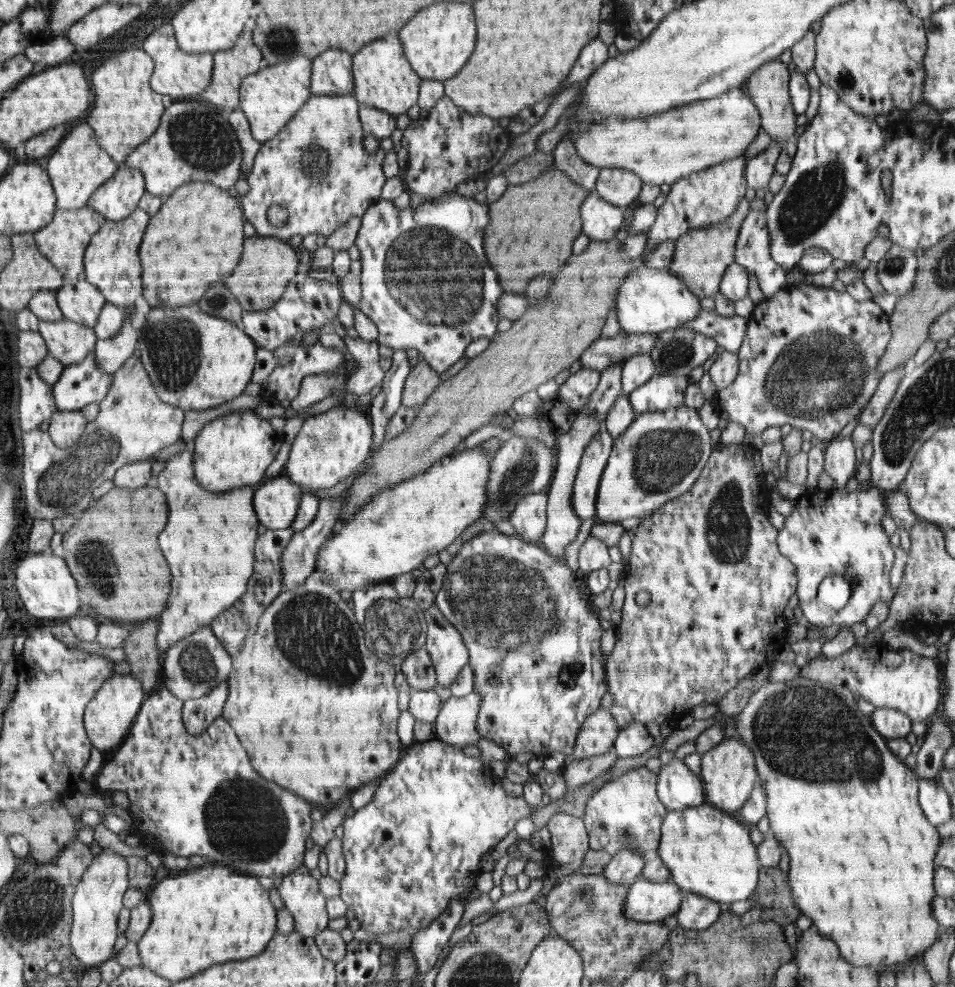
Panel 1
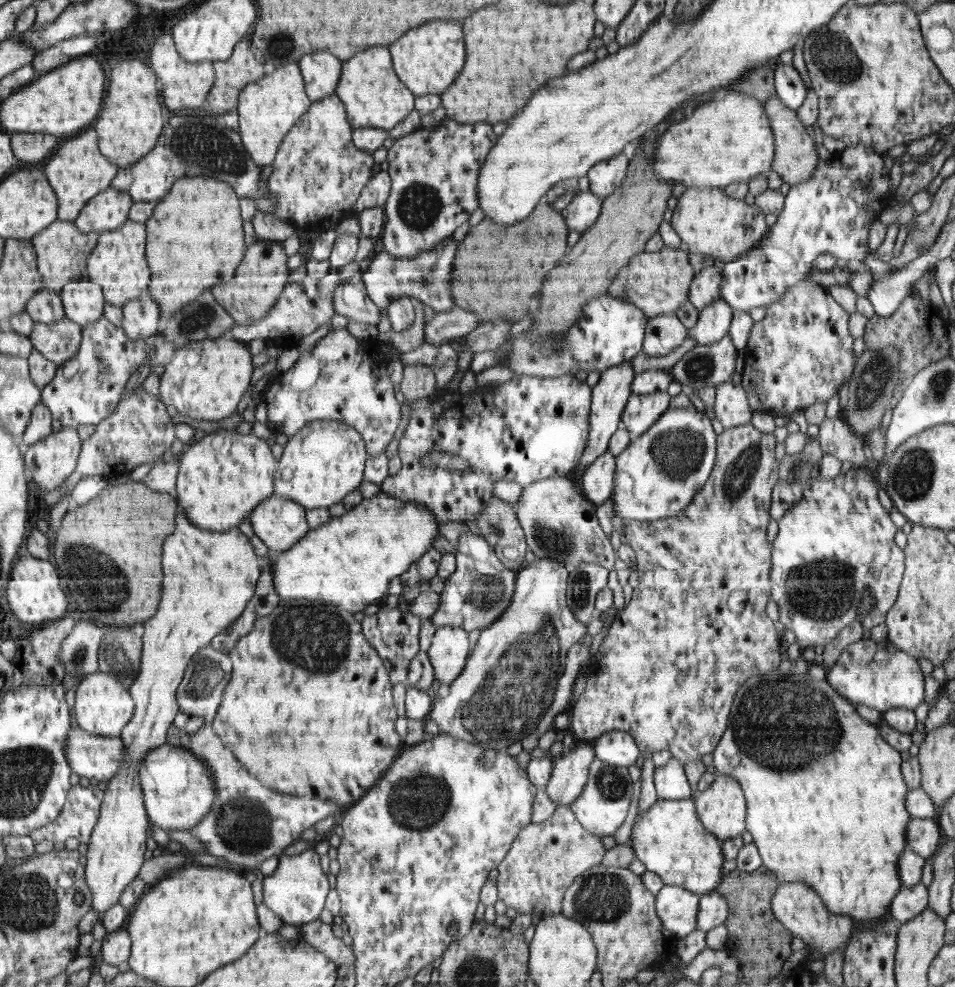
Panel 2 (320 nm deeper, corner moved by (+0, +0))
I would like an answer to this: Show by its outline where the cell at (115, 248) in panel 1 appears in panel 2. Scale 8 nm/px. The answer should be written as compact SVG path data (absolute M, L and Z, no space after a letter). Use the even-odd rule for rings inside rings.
M127 220L115 231L100 234L98 245L88 256L87 270L89 280L99 284L106 295L106 304L121 307L128 301L138 299L149 288L150 269L145 256L147 229L145 223Z

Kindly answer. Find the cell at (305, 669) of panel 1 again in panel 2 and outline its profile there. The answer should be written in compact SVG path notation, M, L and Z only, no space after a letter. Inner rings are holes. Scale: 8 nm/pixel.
M286 600L281 601L270 614L255 620L253 630L242 636L237 642L237 646L228 653L233 664L231 680L225 686L220 706L210 725L224 746L229 748L232 754L240 760L240 764L244 764L244 768L248 768L248 772L254 770L252 776L260 776L260 780L264 780L264 784L268 784L268 788L276 788L276 792L285 792L289 795L331 800L343 807L344 804L362 799L369 791L368 788L374 786L381 779L380 776L387 772L386 768L392 764L394 756L398 754L400 735L396 733L395 729L398 716L396 716L396 707L392 700L390 673L387 671L387 667L382 666L382 658L376 649L372 648L370 641L366 642L367 638L362 636L362 627L354 620L354 614L346 612L340 606L316 600ZM298 668L302 668L304 674L294 674L294 670L298 670ZM322 696L324 696L324 704L318 704L318 702L322 702L320 700Z

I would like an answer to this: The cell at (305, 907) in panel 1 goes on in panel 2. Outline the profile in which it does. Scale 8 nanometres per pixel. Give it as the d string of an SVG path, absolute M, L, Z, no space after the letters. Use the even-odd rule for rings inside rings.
M306 849L294 856L281 857L273 874L262 880L263 903L284 923L304 925L318 920L328 894L328 878L320 868L320 855L314 849Z

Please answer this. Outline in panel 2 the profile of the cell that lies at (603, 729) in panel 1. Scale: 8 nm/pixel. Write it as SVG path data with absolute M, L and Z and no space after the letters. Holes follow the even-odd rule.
M582 741L574 750L566 750L554 761L551 778L544 788L554 804L569 806L581 795L594 759L593 743Z

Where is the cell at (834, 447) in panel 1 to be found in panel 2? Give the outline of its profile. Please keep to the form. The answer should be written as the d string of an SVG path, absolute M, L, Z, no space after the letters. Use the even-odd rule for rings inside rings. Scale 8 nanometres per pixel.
M840 415L825 419L819 424L819 436L816 441L824 454L830 454L840 463L851 462L854 467L867 467L862 448L866 437L856 435Z

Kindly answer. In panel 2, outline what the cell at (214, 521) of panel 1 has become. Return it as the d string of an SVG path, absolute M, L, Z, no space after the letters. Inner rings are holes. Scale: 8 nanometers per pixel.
M183 512L180 513L176 522L178 522L176 532L168 538L168 544L164 544L164 572L168 572L168 576L164 576L164 600L160 600L156 616L151 616L142 623L144 635L140 670L138 676L128 687L137 702L131 722L124 727L124 732L119 737L125 752L128 753L123 756L125 759L119 766L119 771L107 782L102 814L99 816L95 830L92 831L91 840L87 843L87 853L83 859L86 865L85 877L90 890L90 900L93 902L91 910L99 912L98 921L91 931L94 940L103 941L107 936L107 929L103 925L103 914L119 902L124 888L138 878L142 862L144 862L150 824L146 816L147 810L144 810L143 788L139 772L141 772L146 752L151 752L167 743L168 729L175 722L176 715L180 713L179 684L193 656L199 654L201 648L208 647L215 636L227 630L243 614L247 605L253 600L252 596L255 596L256 580L260 578L258 558L248 542L249 538L244 536L238 527L224 533L203 530L196 525L192 526Z

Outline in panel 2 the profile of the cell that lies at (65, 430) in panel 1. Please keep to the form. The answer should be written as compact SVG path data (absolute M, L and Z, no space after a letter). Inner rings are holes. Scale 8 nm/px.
M66 426L28 446L28 473L42 495L58 489L74 473L81 451L77 429Z

